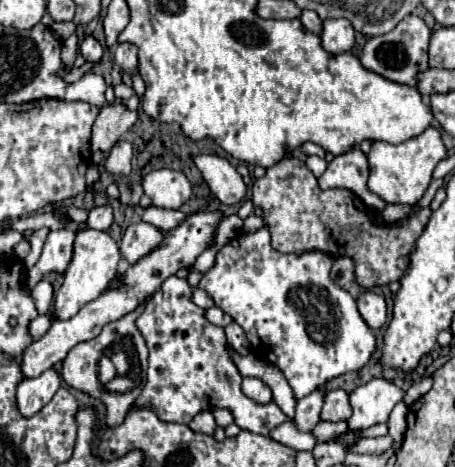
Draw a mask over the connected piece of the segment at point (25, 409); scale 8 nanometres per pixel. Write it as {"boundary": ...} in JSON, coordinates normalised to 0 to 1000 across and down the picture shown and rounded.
{"boundary":[[[119,788],[92,797],[79,809],[53,809],[35,839],[40,878],[53,891],[79,887],[92,869],[101,869],[119,852],[127,831],[132,831],[132,801]]]}

